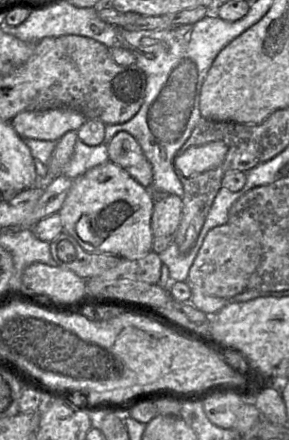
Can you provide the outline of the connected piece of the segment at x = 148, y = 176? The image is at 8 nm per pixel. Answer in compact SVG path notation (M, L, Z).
M120 132L111 140L107 146L109 161L123 168L132 178L143 187L150 189L153 184L152 165L144 155L137 140L126 132Z

